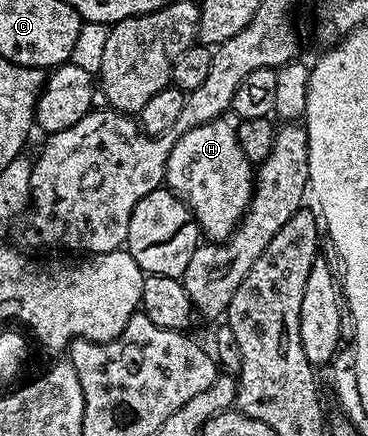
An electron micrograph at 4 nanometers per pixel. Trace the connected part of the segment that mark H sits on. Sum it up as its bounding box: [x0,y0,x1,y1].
[163,115,256,242]

